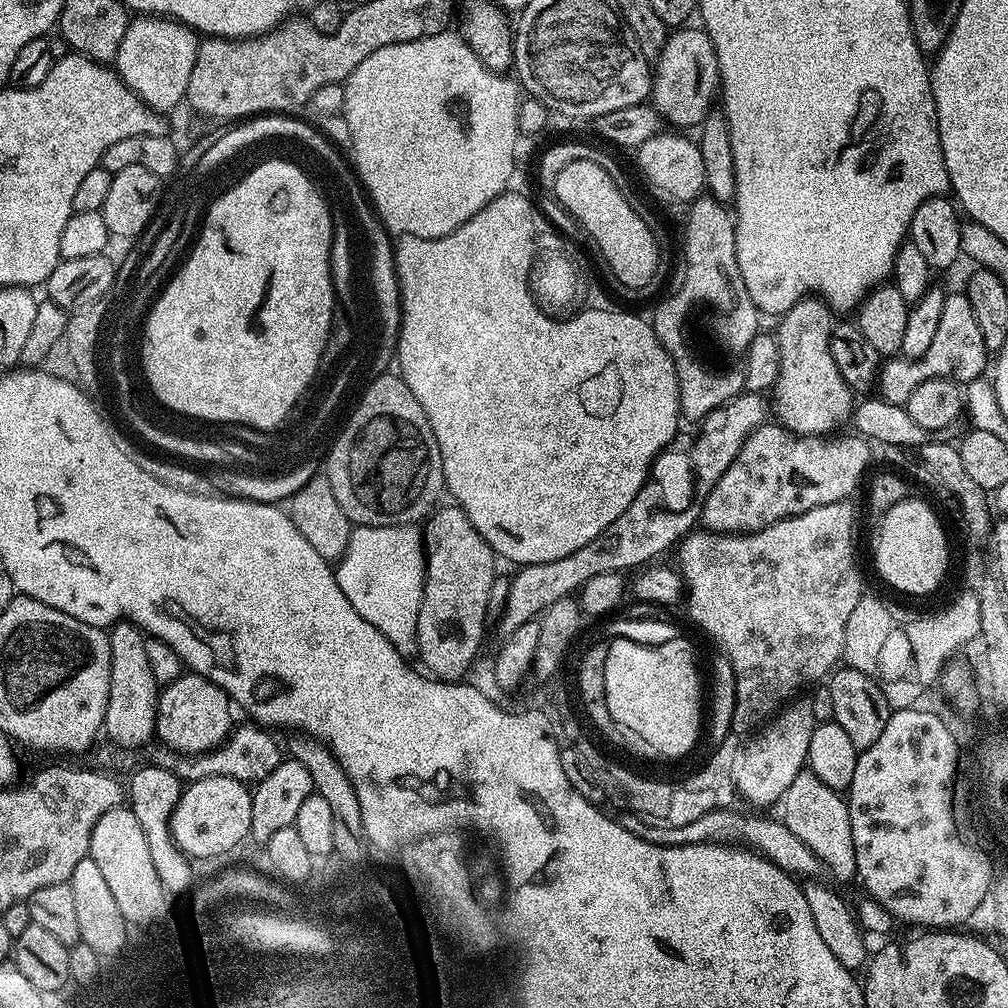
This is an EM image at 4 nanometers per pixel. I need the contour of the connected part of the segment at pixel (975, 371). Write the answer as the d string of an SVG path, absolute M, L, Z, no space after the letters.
M963 291L945 295L944 305L942 306L942 318L938 321L938 331L934 334L930 347L926 349L926 354L922 354L922 358L910 360L907 358L888 358L880 365L878 377L878 396L888 403L907 405L910 394L914 394L914 390L922 382L930 382L930 378L946 378L954 380L961 385L967 386L972 380L979 380L985 375L986 369L990 364L990 353L986 342L982 342L982 330L978 330L978 322L974 316L972 303L968 300L967 295Z

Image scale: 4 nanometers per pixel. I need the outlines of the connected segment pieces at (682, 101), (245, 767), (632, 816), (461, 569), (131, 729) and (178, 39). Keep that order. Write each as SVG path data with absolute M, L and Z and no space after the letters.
M680 26L669 35L662 54L654 61L650 103L673 129L695 129L713 111L720 91L718 54L703 27Z
M247 723L241 728L240 725L233 727L224 743L210 752L201 752L199 756L186 756L179 752L173 752L171 748L165 746L153 747L151 763L156 764L159 768L170 770L181 782L191 782L211 776L225 776L241 780L249 786L255 786L259 780L266 778L266 774L270 774L270 770L274 770L274 766L280 764L282 748L279 743L276 745L276 740L272 737L275 735L271 731L265 730L255 723Z
M731 807L715 808L702 814L693 822L688 822L686 826L666 826L664 823L646 819L636 812L625 811L619 817L619 822L624 828L630 830L635 836L640 836L644 840L652 843L666 845L686 845L686 844L727 844L729 846L743 846L751 851L759 852L770 862L774 862L782 871L788 873L793 878L812 878L817 875L816 871L821 871L822 865L817 856L812 853L810 846L798 838L785 826L783 819L771 820L768 814L752 814L756 816L743 816L740 812L732 812Z
M458 506L452 508L437 507L427 517L422 528L426 545L426 571L424 573L424 593L422 606L418 610L416 623L416 650L418 660L425 664L433 677L449 682L460 682L465 679L468 667L476 660L480 646L484 642L484 623L490 620L487 602L490 599L490 586L498 573L498 557L492 547L474 530L470 518Z
M121 620L108 632L110 642L110 702L106 702L103 735L121 749L151 745L156 735L156 707L161 689L146 659L146 636L131 620Z
M140 14L129 19L122 46L116 51L114 71L152 111L168 114L179 100L181 103L187 97L190 73L194 70L194 58L198 58L199 49L197 33L179 20L160 14Z

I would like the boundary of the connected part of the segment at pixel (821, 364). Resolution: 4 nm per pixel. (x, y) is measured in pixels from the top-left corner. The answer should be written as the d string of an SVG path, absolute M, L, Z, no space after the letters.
M819 295L805 296L794 306L790 306L788 312L779 317L780 329L775 329L774 335L780 351L780 365L778 366L778 378L770 389L770 400L776 403L775 419L781 427L797 436L826 436L835 433L839 424L848 424L854 409L854 392L838 372L834 357L830 352L830 340L834 327L833 309L829 308L826 301Z

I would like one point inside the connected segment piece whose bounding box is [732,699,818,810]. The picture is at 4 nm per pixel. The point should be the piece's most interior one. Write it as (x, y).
(763, 770)

